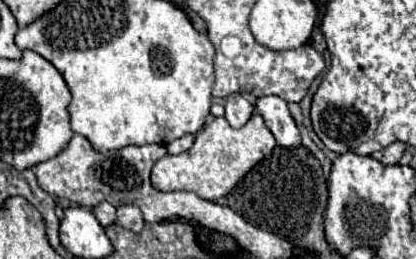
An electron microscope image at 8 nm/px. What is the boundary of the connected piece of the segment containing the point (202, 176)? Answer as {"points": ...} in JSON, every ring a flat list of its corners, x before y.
{"points":[[255,113,241,129,233,129,225,117,213,119,197,135,189,151,181,155,167,155,159,159,151,173,151,183,159,191,193,191,201,199,215,201,225,197,239,179,249,173,263,157,271,155,275,147,275,137,267,129,263,117]]}

